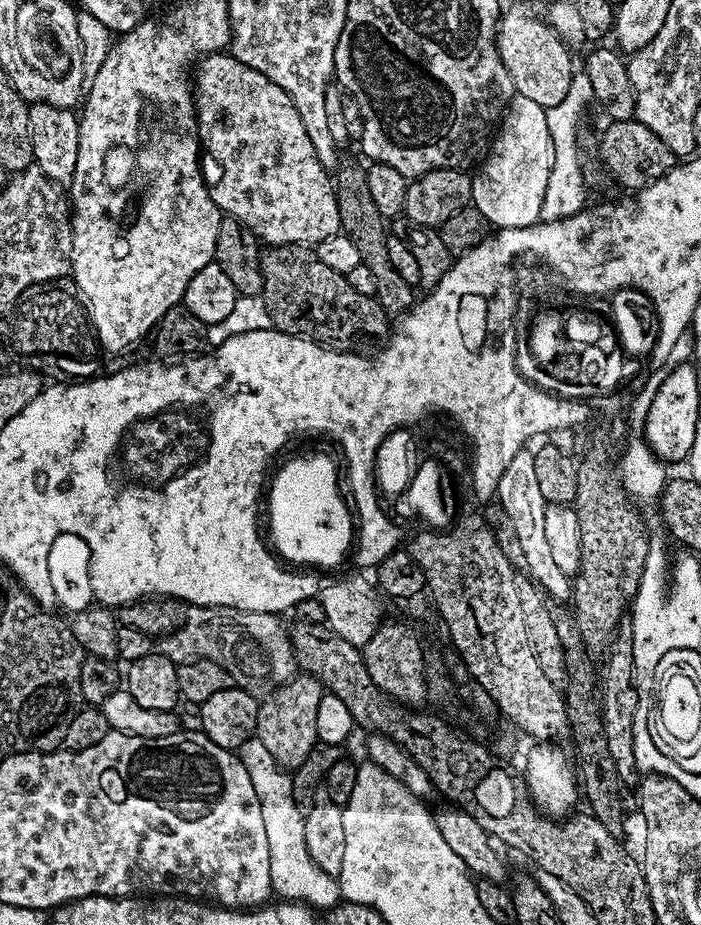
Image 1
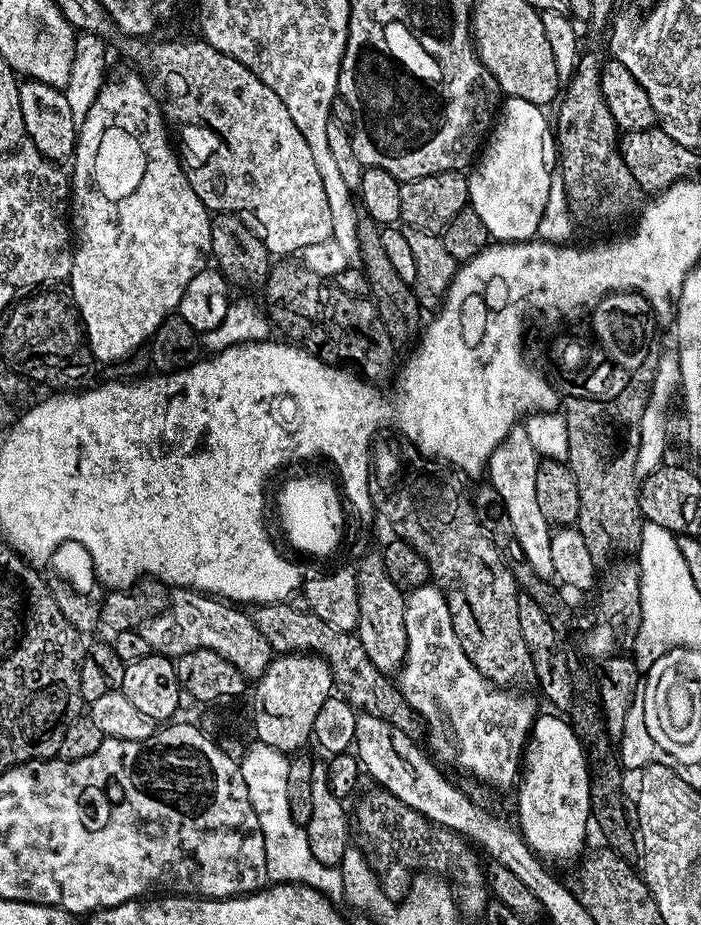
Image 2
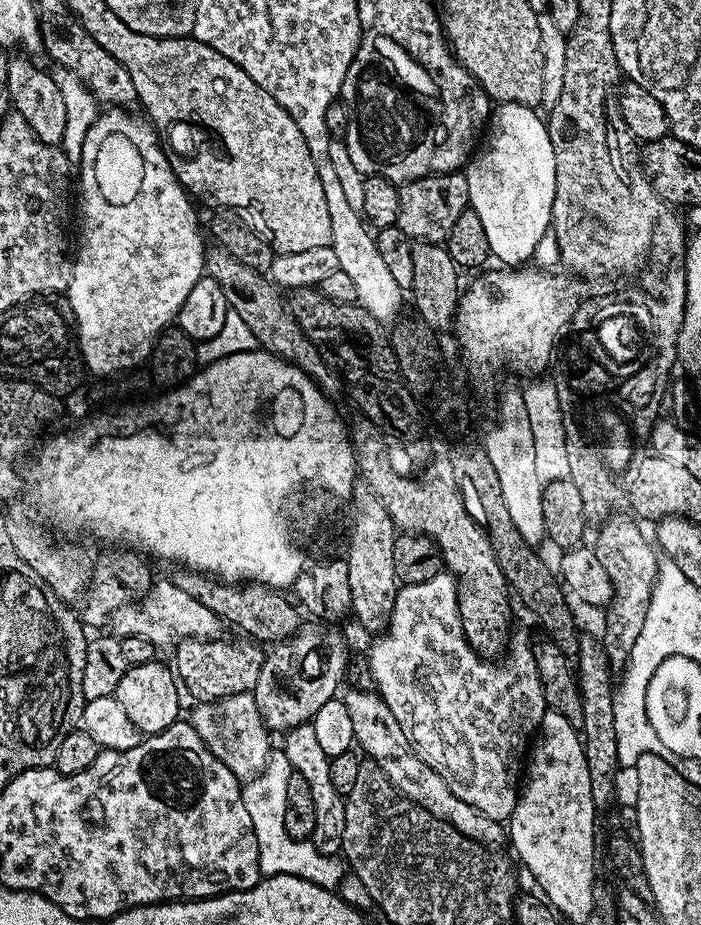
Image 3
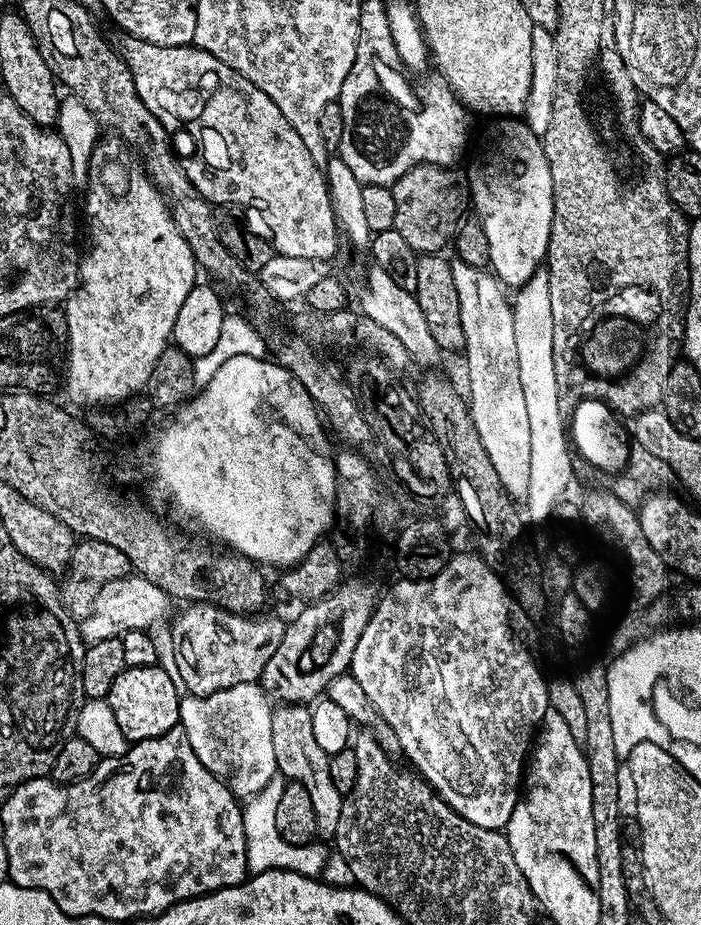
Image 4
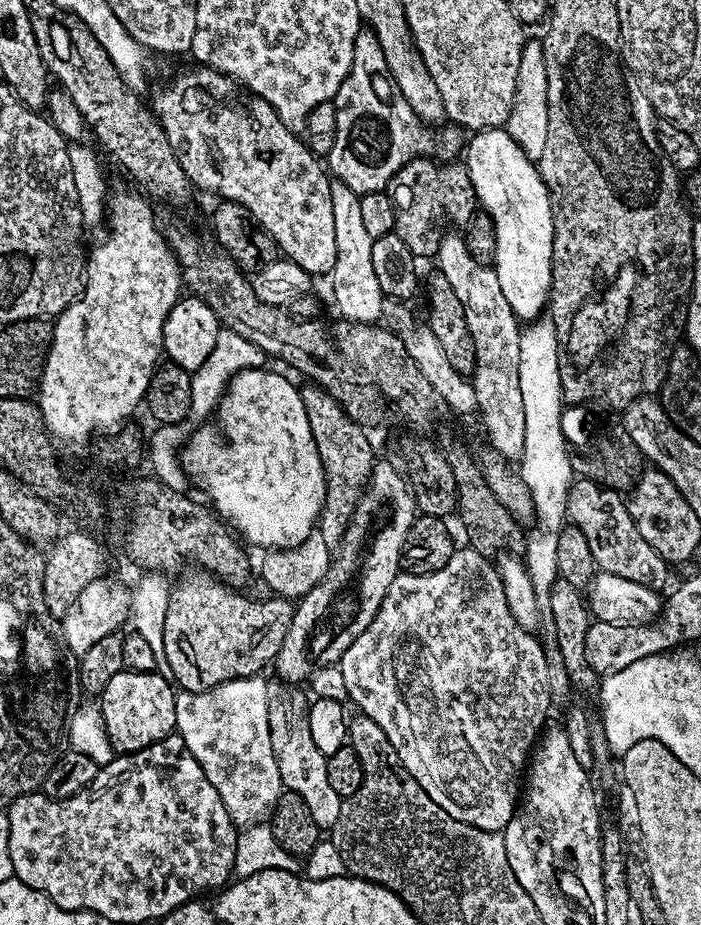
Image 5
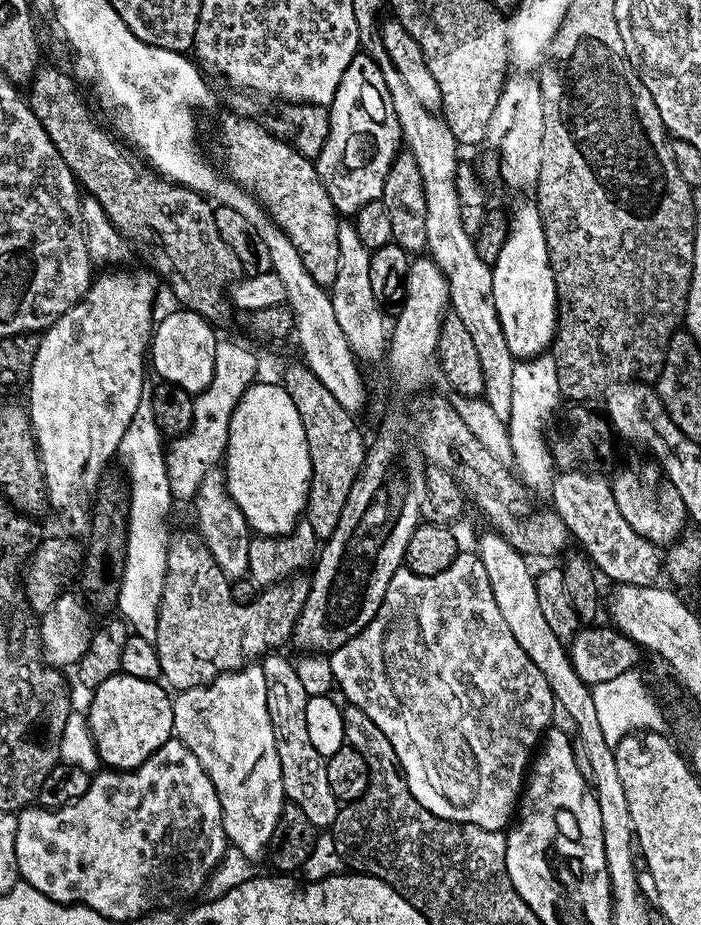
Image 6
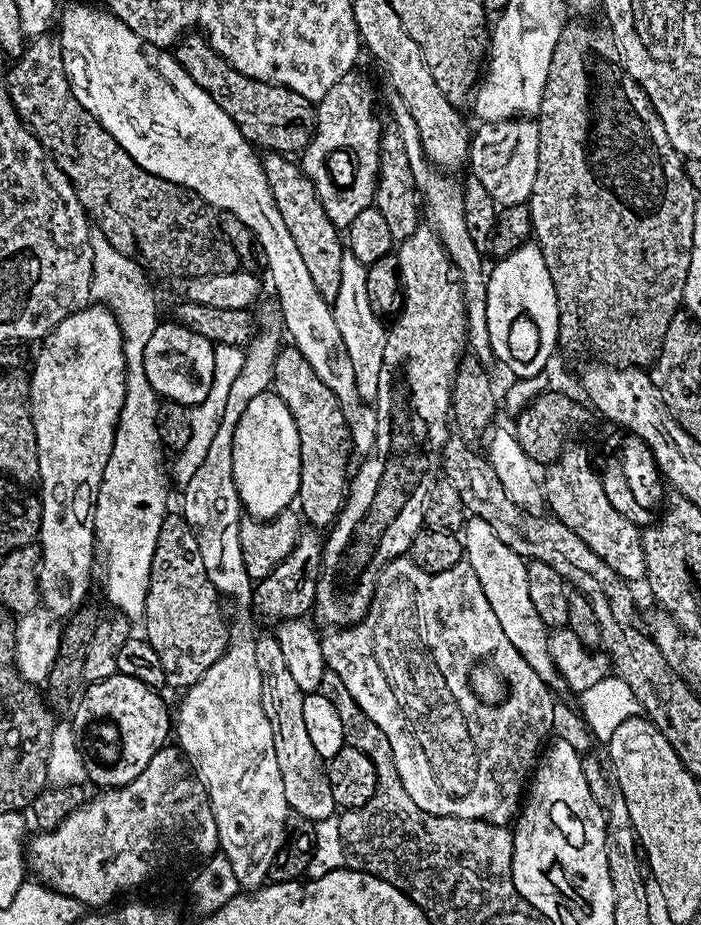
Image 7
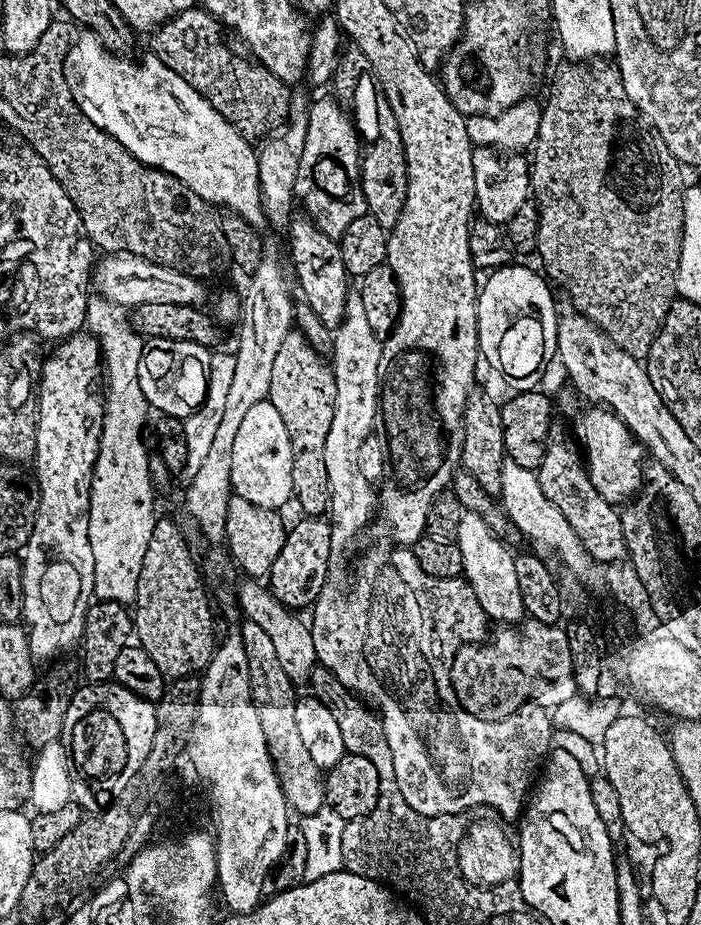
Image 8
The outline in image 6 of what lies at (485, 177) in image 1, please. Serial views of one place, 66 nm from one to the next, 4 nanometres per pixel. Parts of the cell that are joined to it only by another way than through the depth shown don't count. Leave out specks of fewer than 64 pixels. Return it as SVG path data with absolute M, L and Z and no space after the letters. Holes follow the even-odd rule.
M535 203L520 204L511 209L506 246L491 265L494 306L506 338L506 346L517 361L531 360L547 353L556 335L556 287L548 261L546 234Z

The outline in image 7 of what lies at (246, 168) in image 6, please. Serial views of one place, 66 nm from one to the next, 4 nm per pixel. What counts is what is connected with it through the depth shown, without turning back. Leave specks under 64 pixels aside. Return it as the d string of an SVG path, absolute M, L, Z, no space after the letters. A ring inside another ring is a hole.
M269 151L262 161L274 202L287 229L290 230L291 237L294 238L295 245L298 246L299 253L302 254L303 261L306 262L311 281L318 288L322 298L331 302L338 298L338 286L342 283L342 258L346 248L342 243L341 229L336 228L326 216L326 210L310 178L304 175L301 165L295 159Z

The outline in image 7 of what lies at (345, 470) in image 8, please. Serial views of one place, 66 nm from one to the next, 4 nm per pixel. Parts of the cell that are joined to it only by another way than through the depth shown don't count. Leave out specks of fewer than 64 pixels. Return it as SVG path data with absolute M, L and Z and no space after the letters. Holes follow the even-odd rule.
M345 251L342 258L342 283L338 286L338 298L332 300L331 308L346 351L350 354L350 363L354 366L354 379L358 394L365 402L375 401L378 394L378 373L382 370L382 358L386 350L386 324L370 306L370 297L366 295L366 274L368 265L358 262L354 254Z

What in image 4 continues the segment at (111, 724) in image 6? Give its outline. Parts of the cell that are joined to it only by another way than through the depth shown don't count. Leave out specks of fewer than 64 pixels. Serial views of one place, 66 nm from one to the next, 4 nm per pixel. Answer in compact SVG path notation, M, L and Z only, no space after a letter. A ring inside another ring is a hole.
M159 666L125 667L118 678L114 678L106 699L110 710L114 710L114 718L118 718L118 726L130 742L158 738L179 725L182 694L175 688L170 674Z

